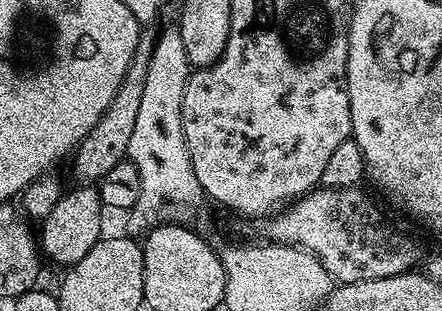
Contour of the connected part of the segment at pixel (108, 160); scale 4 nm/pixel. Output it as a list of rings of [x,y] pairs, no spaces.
[[[140,32],[131,66],[123,77],[117,95],[113,95],[113,103],[109,103],[105,115],[101,115],[97,127],[93,127],[93,131],[89,135],[85,135],[85,139],[79,142],[79,147],[73,154],[73,160],[75,160],[75,173],[79,176],[80,182],[98,183],[102,181],[105,175],[109,175],[112,167],[127,157],[129,139],[133,136],[133,123],[137,123],[137,111],[141,108],[141,91],[145,91],[147,64],[149,59],[153,59],[155,39],[154,32]]]

